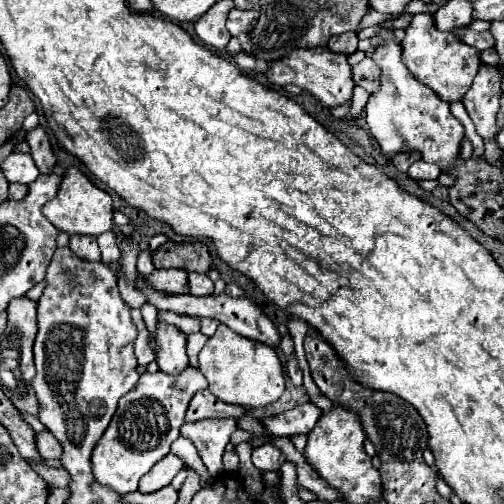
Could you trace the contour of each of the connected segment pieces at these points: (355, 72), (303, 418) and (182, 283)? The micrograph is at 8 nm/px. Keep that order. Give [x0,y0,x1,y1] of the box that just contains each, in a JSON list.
[[352,58,380,92],[262,402,324,436],[148,270,188,294]]

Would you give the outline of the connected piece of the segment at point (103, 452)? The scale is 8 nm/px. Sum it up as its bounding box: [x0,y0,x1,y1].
[90,366,208,494]

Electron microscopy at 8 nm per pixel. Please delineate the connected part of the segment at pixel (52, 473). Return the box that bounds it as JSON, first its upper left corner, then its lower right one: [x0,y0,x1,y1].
[34,464,70,488]

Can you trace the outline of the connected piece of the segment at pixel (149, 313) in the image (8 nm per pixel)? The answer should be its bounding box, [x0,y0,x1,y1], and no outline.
[140,302,158,332]

